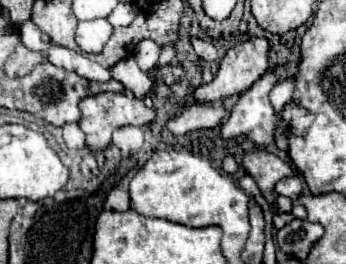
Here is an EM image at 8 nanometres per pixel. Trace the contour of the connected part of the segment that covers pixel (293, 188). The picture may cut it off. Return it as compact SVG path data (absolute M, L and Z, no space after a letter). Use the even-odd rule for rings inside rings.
M297 176L283 178L281 182L275 184L275 192L277 194L283 194L283 196L289 196L289 198L299 198L301 192L303 192L303 182Z

